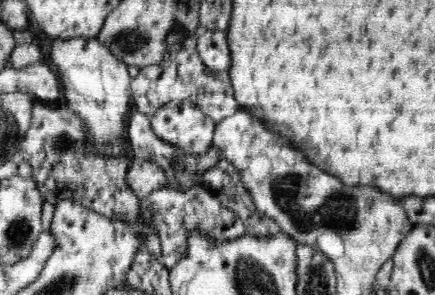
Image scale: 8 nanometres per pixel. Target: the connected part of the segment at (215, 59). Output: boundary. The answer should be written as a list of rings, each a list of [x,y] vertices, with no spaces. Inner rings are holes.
[[[207,31],[198,38],[197,51],[202,62],[212,71],[228,71],[231,56],[227,40],[227,32]]]

